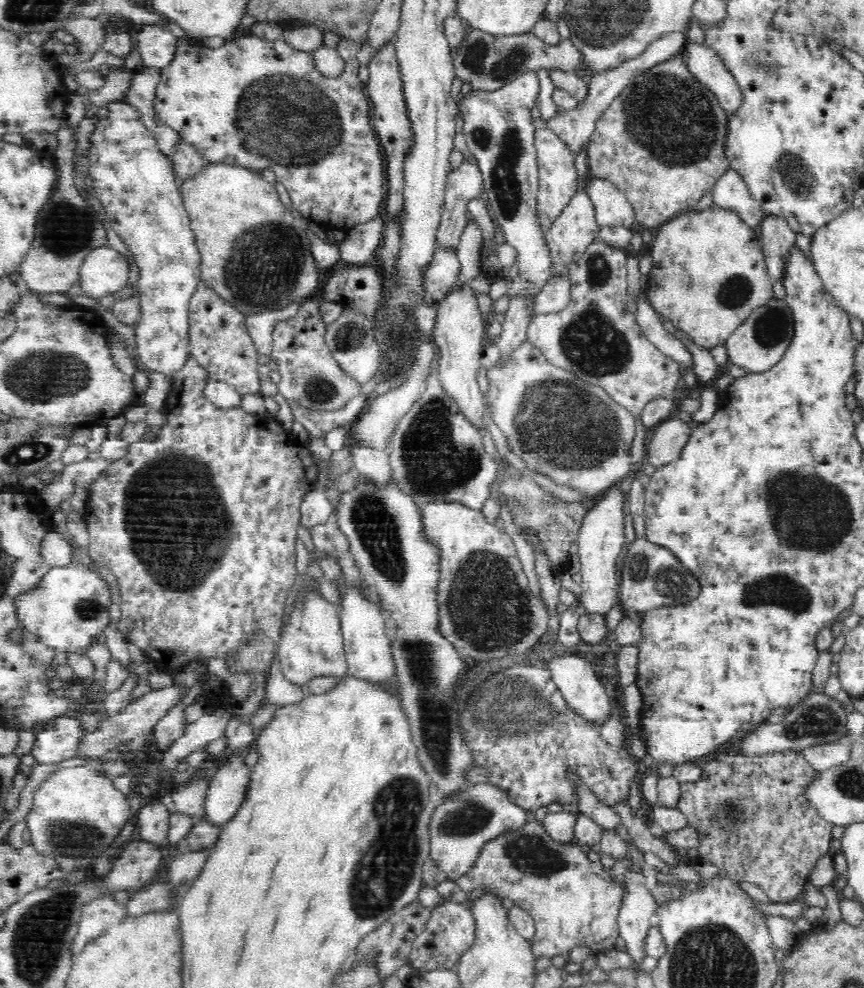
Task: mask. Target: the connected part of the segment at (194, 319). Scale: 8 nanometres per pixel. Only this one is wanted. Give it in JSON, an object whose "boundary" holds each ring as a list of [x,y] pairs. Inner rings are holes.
{"boundary":[[[204,281],[197,284],[189,302],[189,352],[205,372],[208,383],[225,382],[244,399],[258,396],[258,352],[248,332],[245,315]]]}

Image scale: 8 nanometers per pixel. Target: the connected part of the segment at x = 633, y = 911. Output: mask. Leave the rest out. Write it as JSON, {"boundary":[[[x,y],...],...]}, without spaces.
{"boundary":[[[630,866],[623,876],[627,897],[620,908],[617,934],[624,940],[626,952],[637,968],[647,955],[644,942],[652,928],[650,917],[656,913],[656,906],[649,895],[650,880],[642,875],[640,867]]]}

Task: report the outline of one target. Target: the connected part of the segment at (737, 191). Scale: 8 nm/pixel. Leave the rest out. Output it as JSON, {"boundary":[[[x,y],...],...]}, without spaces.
{"boundary":[[[733,169],[716,182],[710,198],[714,209],[736,214],[748,229],[756,230],[765,216],[760,205],[750,197],[740,175]]]}

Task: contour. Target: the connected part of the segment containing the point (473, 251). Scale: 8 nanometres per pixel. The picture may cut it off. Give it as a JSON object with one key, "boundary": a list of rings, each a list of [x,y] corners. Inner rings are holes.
{"boundary":[[[477,222],[466,224],[460,237],[456,255],[460,263],[460,272],[455,284],[468,284],[480,273],[480,252],[483,247],[483,232]]]}

